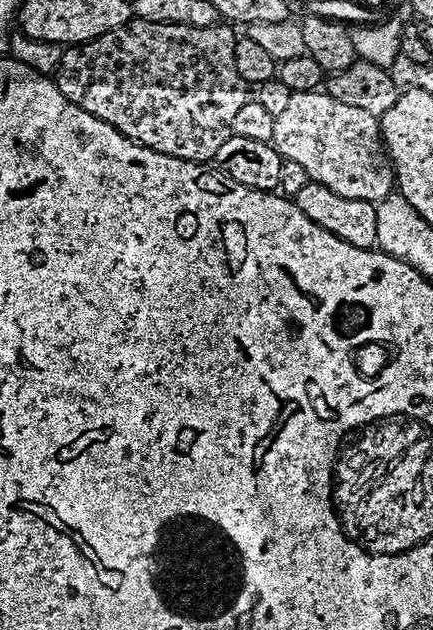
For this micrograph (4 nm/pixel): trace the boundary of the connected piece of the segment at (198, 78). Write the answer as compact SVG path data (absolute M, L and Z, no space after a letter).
M133 18L95 40L64 47L53 79L69 102L101 118L101 122L109 122L109 126L116 128L125 138L157 154L191 160L195 164L211 162L217 150L221 150L233 135L233 118L249 98L249 86L241 74L237 74L237 62L233 62L237 39L234 30L227 22L202 28Z

